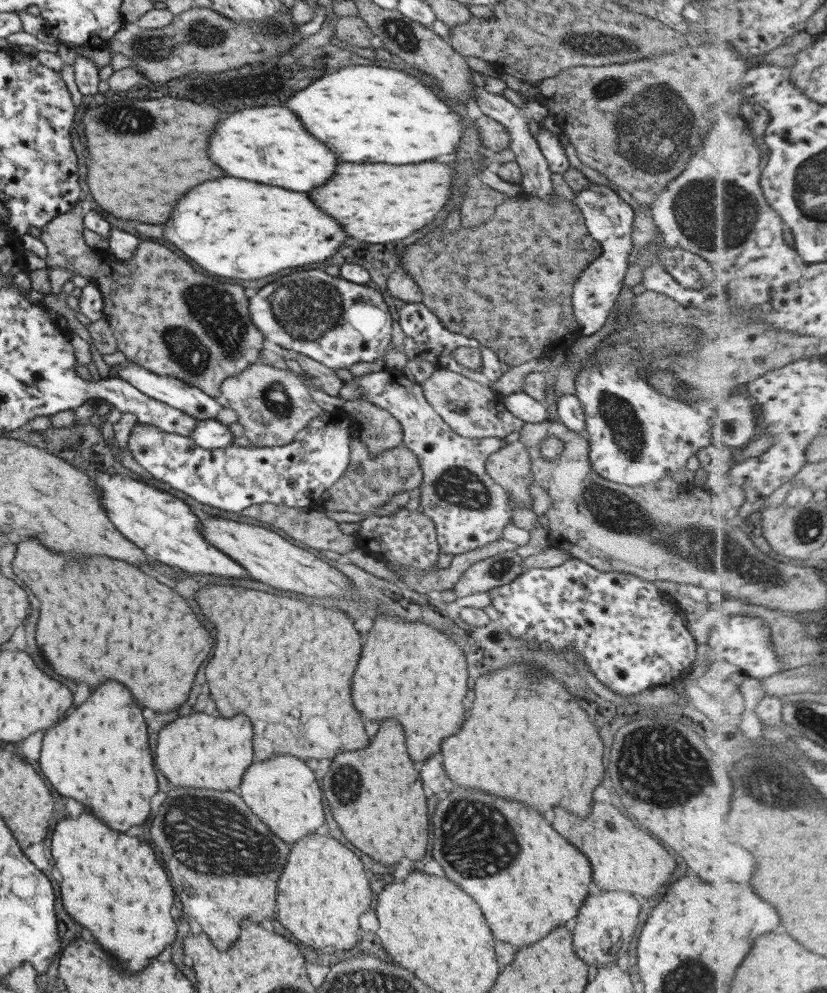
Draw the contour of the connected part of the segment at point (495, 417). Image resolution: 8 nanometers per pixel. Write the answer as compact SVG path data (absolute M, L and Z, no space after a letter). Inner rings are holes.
M436 369L432 375L421 384L423 393L430 406L450 425L460 436L466 438L501 438L512 432L520 432L525 425L523 420L516 418L502 401L502 396L489 386L480 384L463 374L451 370Z

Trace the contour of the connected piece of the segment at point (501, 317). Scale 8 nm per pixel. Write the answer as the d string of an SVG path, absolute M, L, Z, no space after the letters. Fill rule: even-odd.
M532 196L529 198L506 199L501 205L497 206L493 216L481 227L473 229L462 227L452 234L444 232L442 228L442 230L429 234L417 243L408 246L408 250L402 252L404 257L400 259L400 262L403 267L409 269L410 275L419 284L420 290L423 292L422 303L438 316L441 324L448 331L462 334L468 338L475 338L484 346L499 354L507 367L518 366L532 360L532 358L539 358L547 350L554 350L558 346L570 346L582 335L572 304L573 288L579 279L579 275L601 253L600 243L591 236L584 219L582 211L576 205L536 206L536 197ZM506 330L509 333L508 344L498 344L497 339L500 334L506 334Z

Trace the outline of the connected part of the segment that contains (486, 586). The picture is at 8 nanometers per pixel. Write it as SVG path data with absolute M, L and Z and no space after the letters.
M514 550L480 560L467 568L456 582L453 588L456 597L488 593L492 588L508 584L526 570L523 564L524 558Z

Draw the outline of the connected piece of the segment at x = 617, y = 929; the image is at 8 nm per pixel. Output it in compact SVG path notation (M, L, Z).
M592 890L590 896L584 900L584 906L580 908L580 914L576 916L574 926L574 950L576 954L586 960L590 966L602 966L607 962L616 961L616 955L612 950L618 946L616 942L624 940L621 954L628 951L629 943L634 938L634 932L638 928L638 913L640 912L640 900L629 892L608 892L608 890Z

